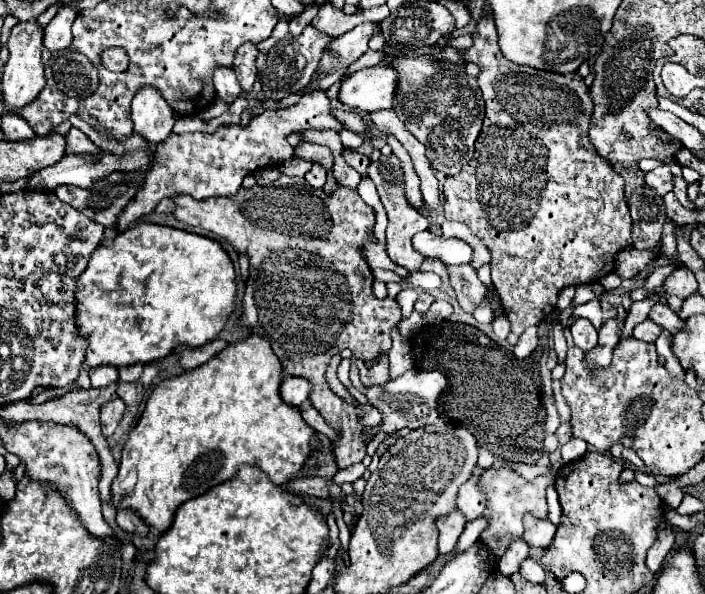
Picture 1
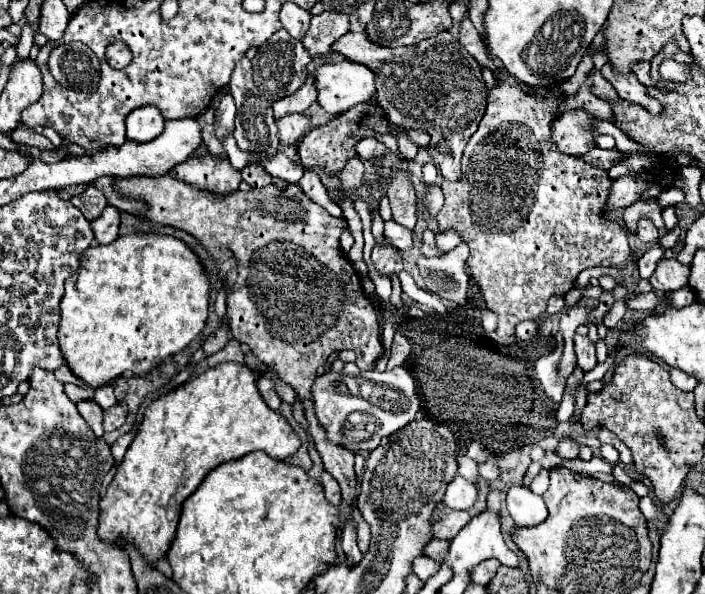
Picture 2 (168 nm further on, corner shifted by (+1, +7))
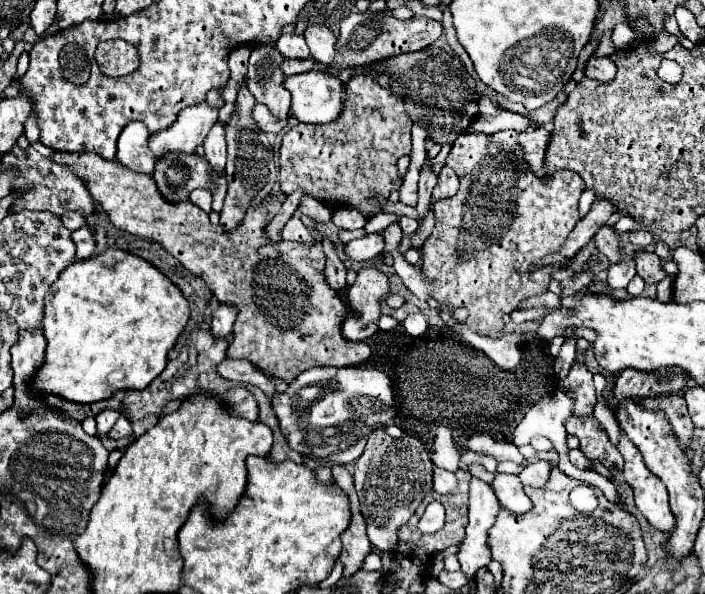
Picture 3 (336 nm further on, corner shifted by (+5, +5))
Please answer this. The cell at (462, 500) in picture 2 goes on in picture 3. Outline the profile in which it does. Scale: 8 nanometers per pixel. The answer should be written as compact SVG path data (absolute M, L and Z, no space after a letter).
M435 468L433 470L433 490L437 494L449 494L449 492L453 492L455 484L457 484L457 480L455 480L453 472L447 472L443 468Z

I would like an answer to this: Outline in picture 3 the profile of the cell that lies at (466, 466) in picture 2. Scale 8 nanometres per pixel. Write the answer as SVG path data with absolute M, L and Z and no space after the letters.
M445 426L437 428L435 440L433 440L433 450L431 450L431 458L435 462L435 466L445 468L449 472L457 472L459 470L459 450L453 446L451 440L451 430L447 430Z

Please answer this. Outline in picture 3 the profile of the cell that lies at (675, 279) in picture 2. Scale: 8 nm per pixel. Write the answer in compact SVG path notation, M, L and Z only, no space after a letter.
M637 250L637 252L633 254L633 258L635 258L637 274L645 280L645 284L657 284L659 280L665 278L661 260L659 260L657 254L647 252L647 250Z

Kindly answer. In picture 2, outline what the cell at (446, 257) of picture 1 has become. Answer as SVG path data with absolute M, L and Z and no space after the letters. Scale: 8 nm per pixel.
M393 220L385 222L385 232L383 232L383 234L385 234L399 250L409 250L409 248L415 246L415 242L413 242L413 232L411 232L409 228L393 222Z

